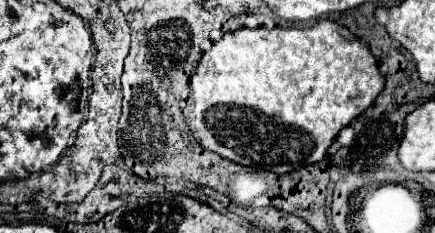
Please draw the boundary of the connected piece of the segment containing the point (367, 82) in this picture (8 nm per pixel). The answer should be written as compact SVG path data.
M323 19L309 29L257 27L225 33L203 53L189 87L191 95L185 101L183 117L201 147L239 165L289 173L323 161L335 135L375 101L385 79L379 73L377 59L355 35L335 21Z

